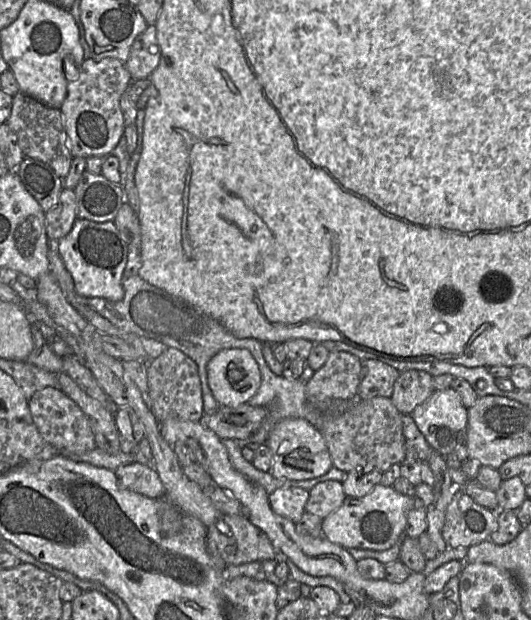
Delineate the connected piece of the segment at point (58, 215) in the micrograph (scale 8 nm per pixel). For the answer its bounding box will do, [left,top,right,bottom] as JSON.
[45,188,77,244]

